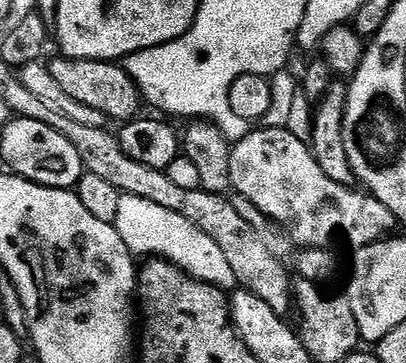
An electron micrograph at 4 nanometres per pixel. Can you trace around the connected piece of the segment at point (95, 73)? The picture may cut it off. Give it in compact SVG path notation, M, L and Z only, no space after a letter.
M57 55L53 64L48 64L46 71L54 74L58 86L74 102L82 102L82 106L90 106L98 110L109 121L127 122L141 115L142 97L134 78L130 78L123 66L107 60L71 60L68 56Z

